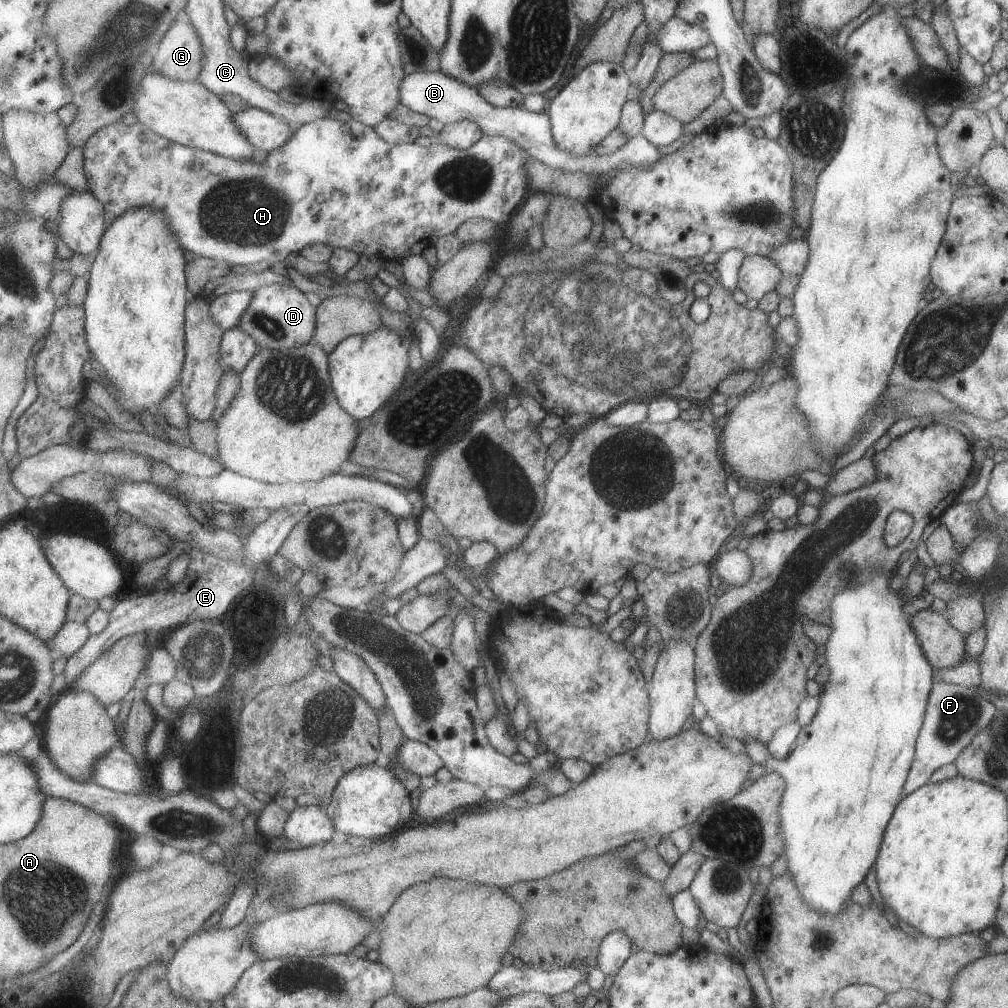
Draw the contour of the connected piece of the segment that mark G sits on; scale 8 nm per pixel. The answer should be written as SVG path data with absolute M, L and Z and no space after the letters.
M182 17L168 30L161 46L154 52L156 71L176 81L199 81L204 65L204 42L196 26L187 18Z

